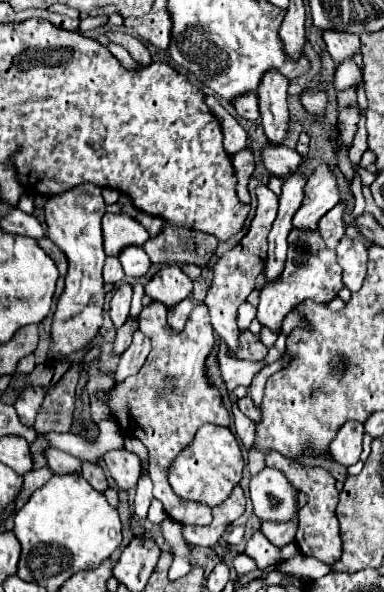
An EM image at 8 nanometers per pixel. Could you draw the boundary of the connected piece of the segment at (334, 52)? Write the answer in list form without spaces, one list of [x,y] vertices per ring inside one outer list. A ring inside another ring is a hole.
[[[323,32],[323,40],[335,64],[341,64],[347,58],[353,58],[361,48],[359,36],[349,32]]]

